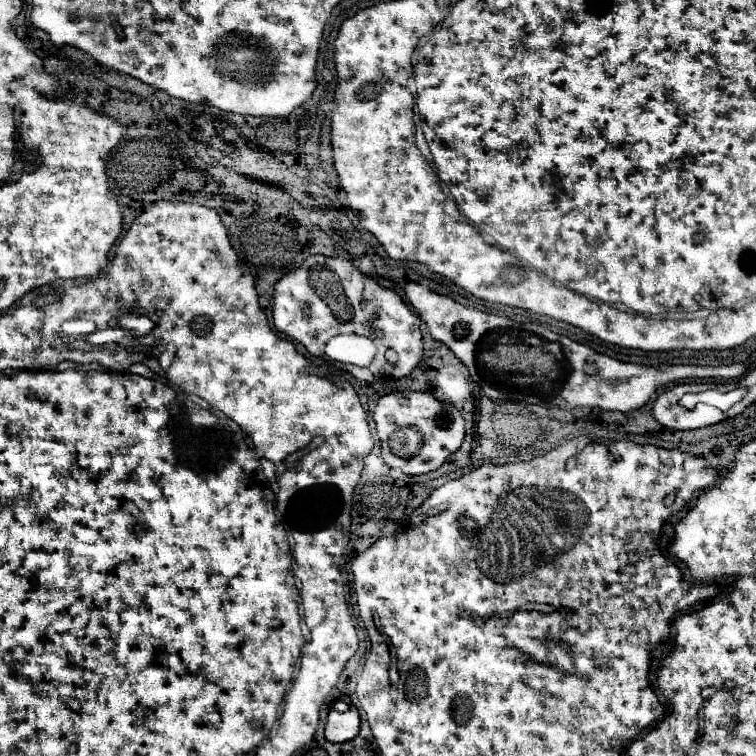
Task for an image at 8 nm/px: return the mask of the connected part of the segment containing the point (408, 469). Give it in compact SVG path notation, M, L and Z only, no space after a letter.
M391 392L379 398L373 412L377 436L381 440L381 456L385 464L415 476L437 470L453 452L457 452L465 438L465 424L461 412L439 402L429 392Z

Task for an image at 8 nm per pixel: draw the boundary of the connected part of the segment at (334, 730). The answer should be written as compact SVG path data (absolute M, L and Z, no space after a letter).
M347 698L345 702L349 704L347 712L337 712L333 708L329 710L329 720L325 726L325 738L329 742L347 742L359 734L359 712Z

